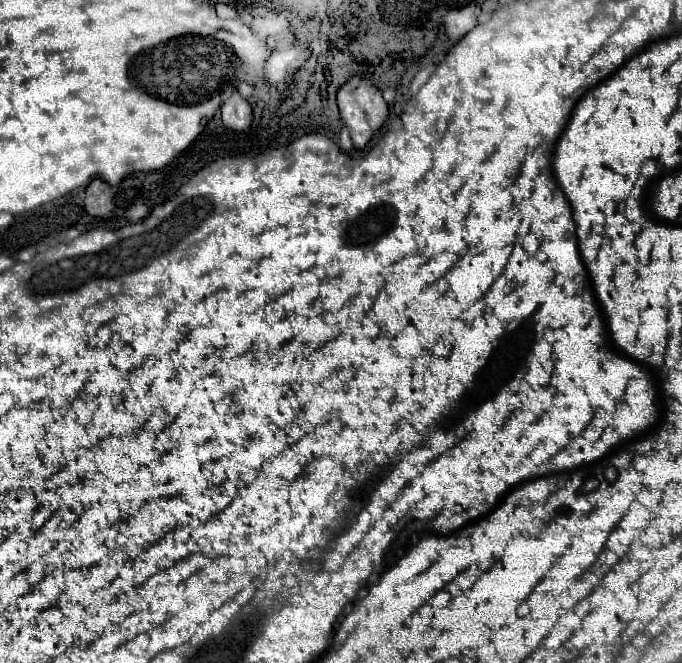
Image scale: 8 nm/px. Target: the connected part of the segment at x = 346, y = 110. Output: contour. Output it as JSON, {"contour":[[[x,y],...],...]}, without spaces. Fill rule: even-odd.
{"contour":[[[353,77],[339,89],[337,101],[341,119],[349,127],[353,147],[359,151],[365,149],[389,117],[389,107],[383,101],[381,91],[369,79]]]}

